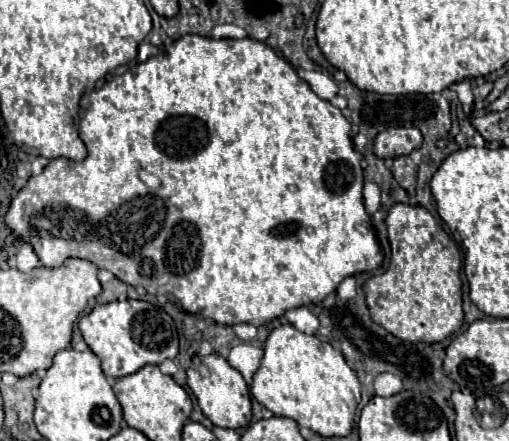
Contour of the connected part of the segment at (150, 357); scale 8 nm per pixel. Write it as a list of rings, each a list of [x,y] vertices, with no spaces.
[[[122,300],[122,302],[110,302],[104,306],[96,306],[96,308],[92,308],[90,314],[80,318],[78,328],[80,328],[86,344],[90,346],[90,350],[102,360],[102,370],[108,378],[122,378],[122,376],[134,374],[146,364],[160,364],[162,360],[176,358],[176,354],[178,354],[178,332],[176,332],[174,320],[162,308],[158,308],[150,302]]]

